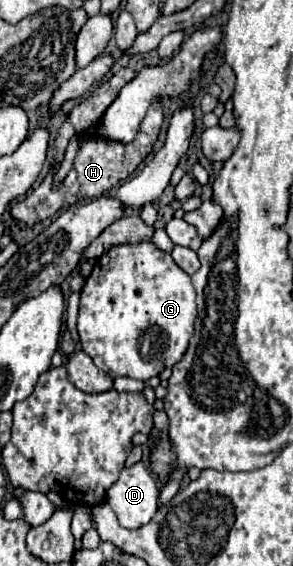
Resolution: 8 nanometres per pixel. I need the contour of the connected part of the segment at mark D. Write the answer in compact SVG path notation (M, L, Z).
M143 461L125 467L107 491L107 503L113 507L119 523L125 529L139 529L147 525L157 513L159 489L153 473Z

